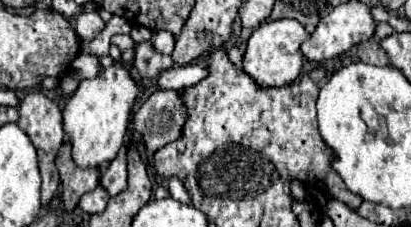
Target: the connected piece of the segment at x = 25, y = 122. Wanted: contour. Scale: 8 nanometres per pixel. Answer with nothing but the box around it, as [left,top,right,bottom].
[17,91,63,207]

